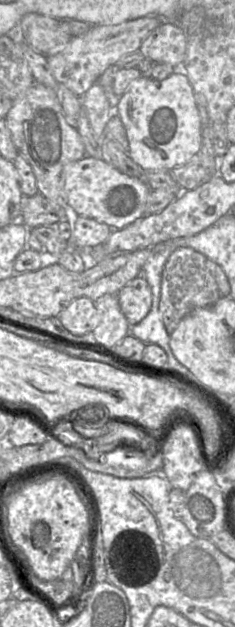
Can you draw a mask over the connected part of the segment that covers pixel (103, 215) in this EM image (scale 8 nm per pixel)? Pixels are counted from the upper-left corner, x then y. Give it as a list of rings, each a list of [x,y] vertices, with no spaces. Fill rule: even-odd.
[[[84,157],[63,168],[63,189],[67,204],[79,215],[109,225],[112,230],[144,216],[151,189],[140,177],[128,176],[102,159]]]

